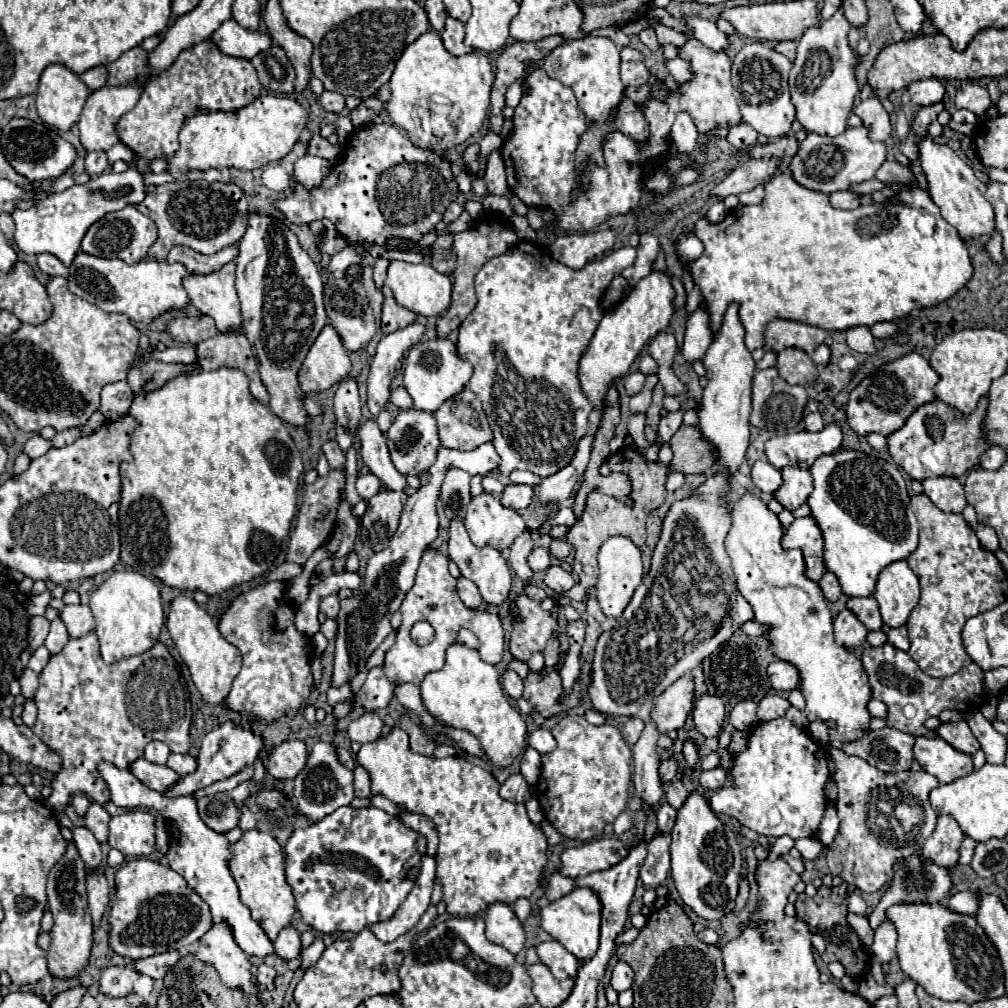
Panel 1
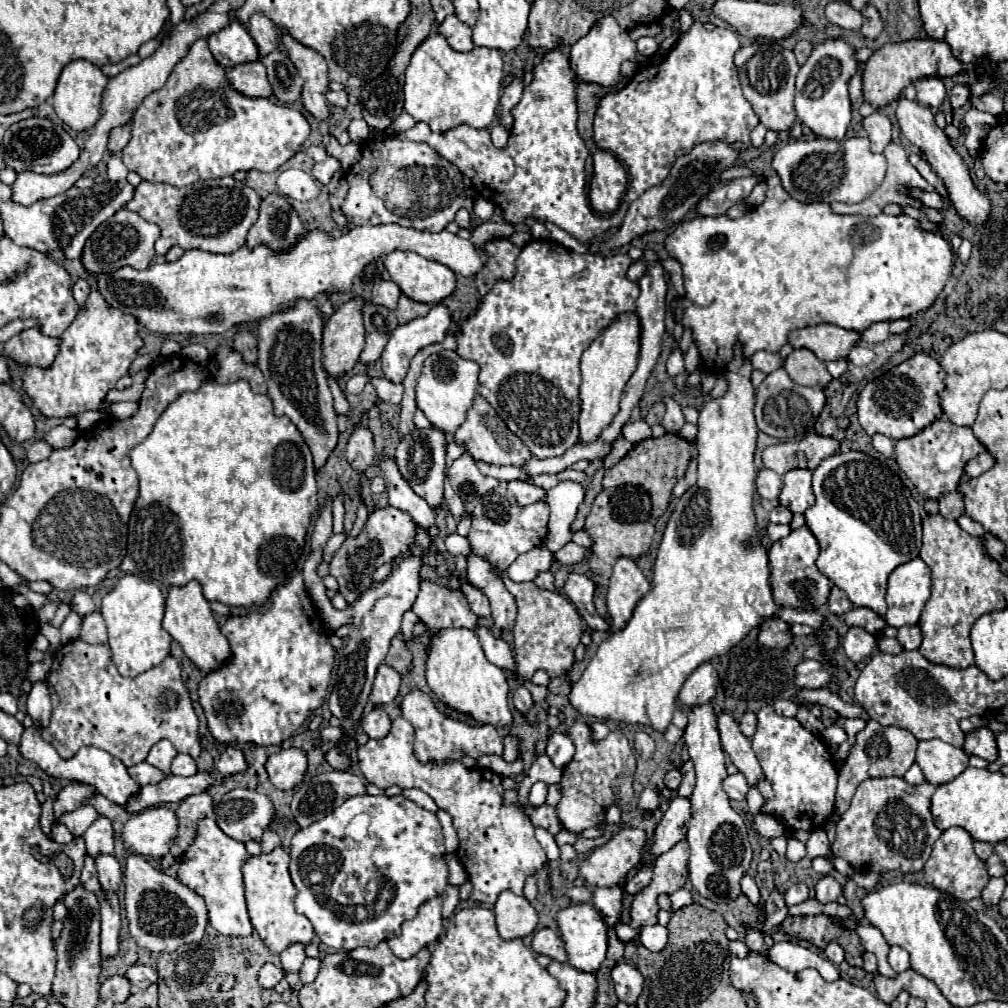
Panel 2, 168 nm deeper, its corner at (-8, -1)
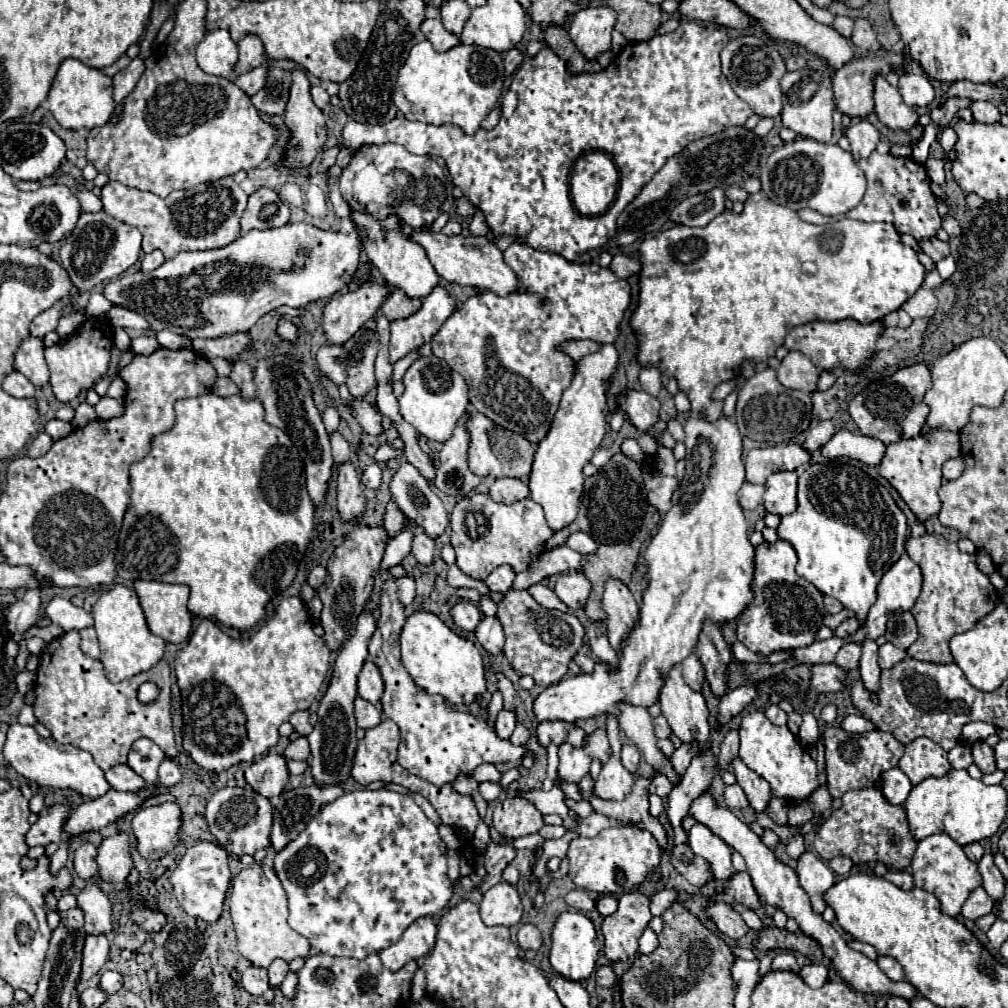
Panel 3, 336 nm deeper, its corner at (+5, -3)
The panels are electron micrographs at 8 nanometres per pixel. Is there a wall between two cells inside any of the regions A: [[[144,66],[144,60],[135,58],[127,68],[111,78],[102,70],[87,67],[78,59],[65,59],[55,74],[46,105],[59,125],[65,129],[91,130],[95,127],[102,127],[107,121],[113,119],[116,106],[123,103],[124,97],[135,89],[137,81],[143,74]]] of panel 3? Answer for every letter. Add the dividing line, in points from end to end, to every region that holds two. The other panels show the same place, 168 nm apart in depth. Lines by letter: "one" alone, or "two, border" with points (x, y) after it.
A: two, border (112, 78), (112, 96), (116, 105)

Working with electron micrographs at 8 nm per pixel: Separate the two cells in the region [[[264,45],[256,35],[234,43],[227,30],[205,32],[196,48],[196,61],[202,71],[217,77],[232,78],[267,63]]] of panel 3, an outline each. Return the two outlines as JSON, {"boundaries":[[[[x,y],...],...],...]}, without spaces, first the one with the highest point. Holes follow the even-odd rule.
{"boundaries":[[[[227,30],[205,32],[196,48],[196,61],[202,71],[217,77],[232,78],[238,46]]],[[[256,35],[243,37],[236,45],[238,46],[238,59],[235,62],[233,76],[241,75],[267,63],[264,45]]]]}

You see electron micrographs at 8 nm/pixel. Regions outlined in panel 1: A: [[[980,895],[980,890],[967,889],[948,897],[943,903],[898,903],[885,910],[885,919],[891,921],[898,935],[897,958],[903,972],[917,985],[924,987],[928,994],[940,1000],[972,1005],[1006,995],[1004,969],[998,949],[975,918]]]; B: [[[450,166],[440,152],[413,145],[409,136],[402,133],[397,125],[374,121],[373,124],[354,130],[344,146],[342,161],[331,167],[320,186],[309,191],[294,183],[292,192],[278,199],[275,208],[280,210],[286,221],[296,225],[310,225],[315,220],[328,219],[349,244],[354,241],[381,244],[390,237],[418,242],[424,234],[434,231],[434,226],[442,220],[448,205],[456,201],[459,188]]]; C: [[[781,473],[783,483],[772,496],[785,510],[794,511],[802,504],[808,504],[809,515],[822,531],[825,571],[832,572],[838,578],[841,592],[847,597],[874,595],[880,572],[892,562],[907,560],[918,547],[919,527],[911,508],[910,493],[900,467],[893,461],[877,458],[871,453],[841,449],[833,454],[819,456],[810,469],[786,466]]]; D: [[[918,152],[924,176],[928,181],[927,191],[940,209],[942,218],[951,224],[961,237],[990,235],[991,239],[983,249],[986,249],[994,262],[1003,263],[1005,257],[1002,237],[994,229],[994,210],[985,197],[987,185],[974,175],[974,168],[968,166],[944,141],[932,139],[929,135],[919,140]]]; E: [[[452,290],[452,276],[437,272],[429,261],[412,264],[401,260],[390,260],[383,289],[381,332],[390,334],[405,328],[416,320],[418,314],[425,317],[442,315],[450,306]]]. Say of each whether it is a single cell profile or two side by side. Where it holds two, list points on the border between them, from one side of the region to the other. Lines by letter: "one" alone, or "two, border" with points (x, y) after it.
A: two, border (945, 901), (952, 910), (974, 916)
B: one
C: two, border (810, 469), (812, 490), (807, 496), (806, 502)
D: one
E: two, border (385, 287), (390, 290), (393, 297), (401, 305), (417, 314)

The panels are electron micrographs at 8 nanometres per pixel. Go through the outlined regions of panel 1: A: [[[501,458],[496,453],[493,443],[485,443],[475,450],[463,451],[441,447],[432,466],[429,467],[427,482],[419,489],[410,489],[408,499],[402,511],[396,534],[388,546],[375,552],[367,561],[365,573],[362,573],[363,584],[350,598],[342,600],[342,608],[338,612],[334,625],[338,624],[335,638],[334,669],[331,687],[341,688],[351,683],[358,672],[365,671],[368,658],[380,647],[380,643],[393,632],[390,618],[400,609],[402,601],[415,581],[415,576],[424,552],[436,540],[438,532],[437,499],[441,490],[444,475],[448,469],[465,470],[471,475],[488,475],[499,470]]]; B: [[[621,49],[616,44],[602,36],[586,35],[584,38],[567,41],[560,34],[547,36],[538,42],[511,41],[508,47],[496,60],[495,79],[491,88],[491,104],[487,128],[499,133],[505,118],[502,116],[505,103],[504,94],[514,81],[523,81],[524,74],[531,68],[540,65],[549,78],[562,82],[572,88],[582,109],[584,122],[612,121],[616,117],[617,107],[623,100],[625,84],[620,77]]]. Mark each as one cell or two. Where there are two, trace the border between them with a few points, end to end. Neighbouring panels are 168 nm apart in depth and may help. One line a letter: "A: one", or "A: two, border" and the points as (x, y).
A: one
B: two, border (566, 41), (558, 45), (540, 64)

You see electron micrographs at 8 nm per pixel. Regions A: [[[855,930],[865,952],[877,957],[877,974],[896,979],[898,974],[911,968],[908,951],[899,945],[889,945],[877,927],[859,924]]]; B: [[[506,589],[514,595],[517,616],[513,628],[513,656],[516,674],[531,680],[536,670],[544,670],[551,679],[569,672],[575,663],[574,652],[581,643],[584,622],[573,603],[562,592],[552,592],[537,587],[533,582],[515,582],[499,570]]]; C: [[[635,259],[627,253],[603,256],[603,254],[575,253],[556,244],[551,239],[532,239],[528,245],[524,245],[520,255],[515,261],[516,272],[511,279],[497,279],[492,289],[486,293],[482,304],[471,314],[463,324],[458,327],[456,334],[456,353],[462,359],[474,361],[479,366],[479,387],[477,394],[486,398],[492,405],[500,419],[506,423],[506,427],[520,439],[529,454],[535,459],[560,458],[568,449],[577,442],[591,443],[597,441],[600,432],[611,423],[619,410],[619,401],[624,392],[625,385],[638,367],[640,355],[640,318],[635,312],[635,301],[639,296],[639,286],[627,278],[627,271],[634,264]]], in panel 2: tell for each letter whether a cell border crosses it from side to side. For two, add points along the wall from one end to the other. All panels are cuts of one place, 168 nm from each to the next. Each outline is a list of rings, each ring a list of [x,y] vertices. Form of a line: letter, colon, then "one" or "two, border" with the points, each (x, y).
A: two, border (890, 945), (887, 950), (886, 960), (897, 974)
B: one
C: two, border (634, 311), (620, 312), (582, 351), (578, 387), (579, 441)

